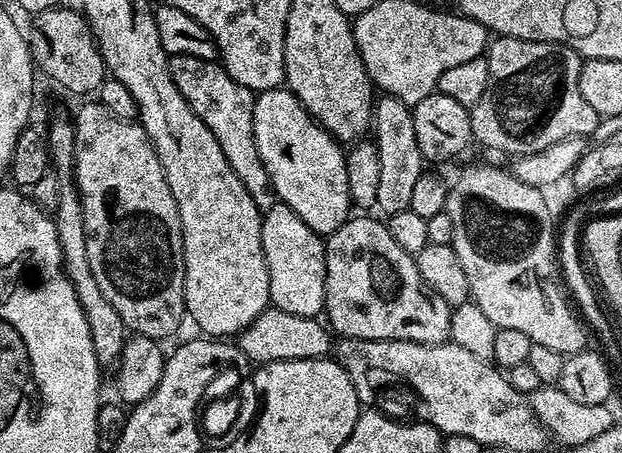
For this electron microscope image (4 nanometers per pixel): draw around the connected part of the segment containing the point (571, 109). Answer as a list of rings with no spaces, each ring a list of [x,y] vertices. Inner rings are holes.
[[[495,36],[490,41],[485,53],[489,66],[489,86],[485,86],[485,94],[481,94],[481,102],[470,109],[471,135],[476,141],[480,140],[487,148],[496,148],[499,152],[508,152],[511,158],[537,154],[539,146],[547,147],[561,142],[571,136],[590,137],[601,117],[581,94],[578,78],[582,72],[584,57],[569,49],[565,54],[564,44],[550,44],[540,40],[522,40],[508,36]],[[559,50],[569,62],[559,62]],[[547,56],[553,56],[557,62],[543,62]]]

